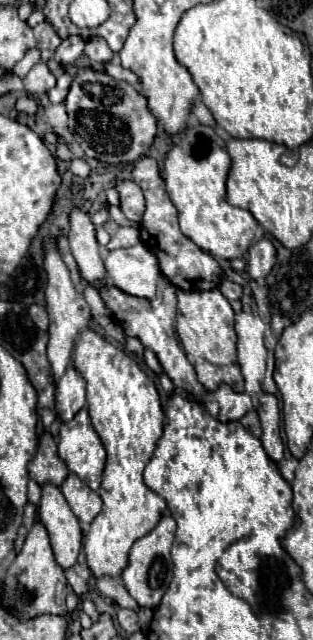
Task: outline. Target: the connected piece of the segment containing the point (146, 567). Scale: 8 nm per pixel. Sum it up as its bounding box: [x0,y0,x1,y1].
[122,516,176,608]

